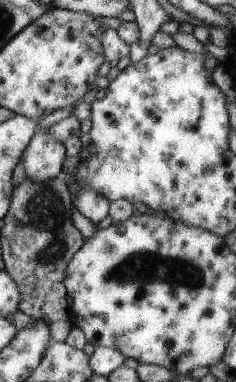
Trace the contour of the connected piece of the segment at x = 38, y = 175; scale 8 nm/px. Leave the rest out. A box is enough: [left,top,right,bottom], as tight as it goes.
[22,130,66,181]

